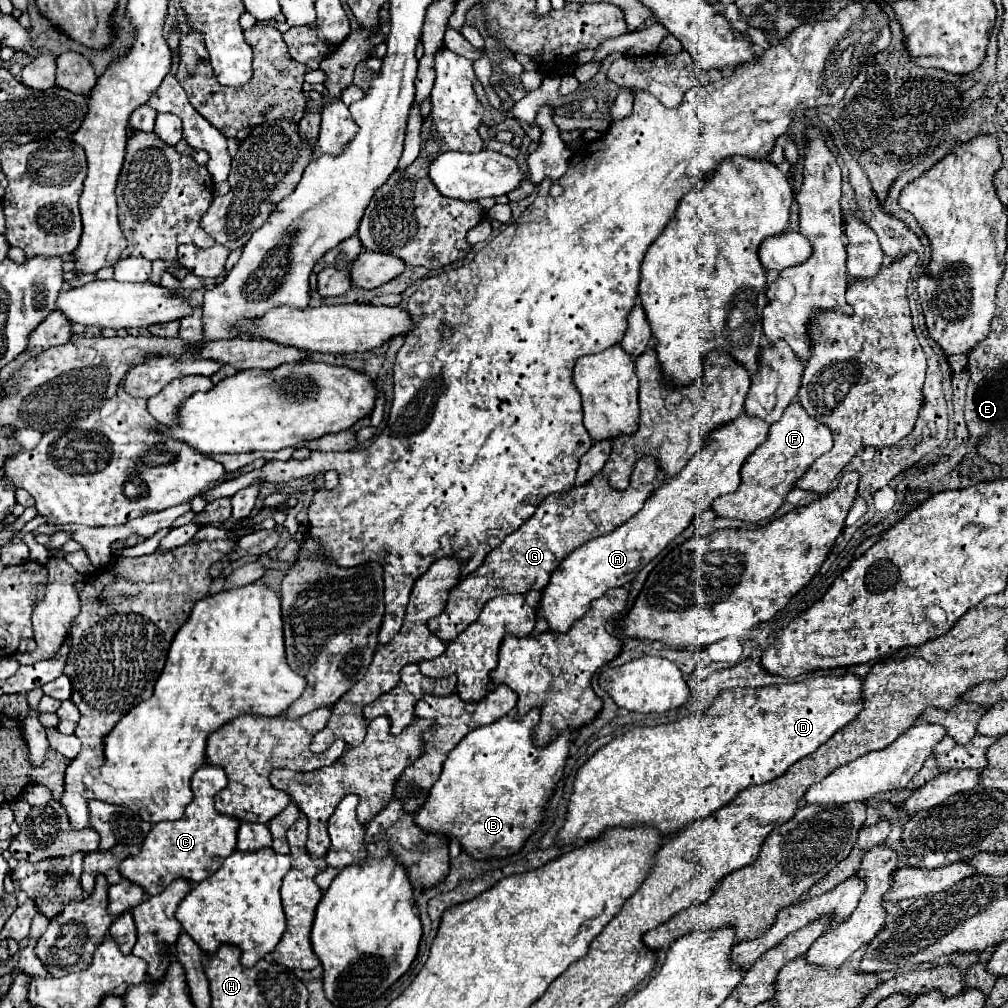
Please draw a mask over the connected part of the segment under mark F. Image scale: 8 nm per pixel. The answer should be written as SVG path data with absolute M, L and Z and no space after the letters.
M793 402L783 412L783 418L769 428L769 438L763 448L757 448L741 470L741 486L733 494L725 494L713 500L711 508L723 518L741 518L759 522L773 516L787 494L795 488L795 482L807 472L807 468L833 446L833 436L827 424L811 418L799 402Z

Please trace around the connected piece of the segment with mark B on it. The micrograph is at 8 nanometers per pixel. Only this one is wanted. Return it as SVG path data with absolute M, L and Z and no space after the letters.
M537 706L521 718L507 714L491 724L471 730L447 756L439 780L433 784L427 802L417 814L417 824L427 832L457 838L461 842L461 848L467 850L473 858L501 858L517 852L537 830L541 822L541 812L555 784L563 776L563 768L569 760L569 746L573 742L573 732L561 730L557 732L555 740L545 746L537 746L533 738L533 728L539 724L539 714L541 708Z

